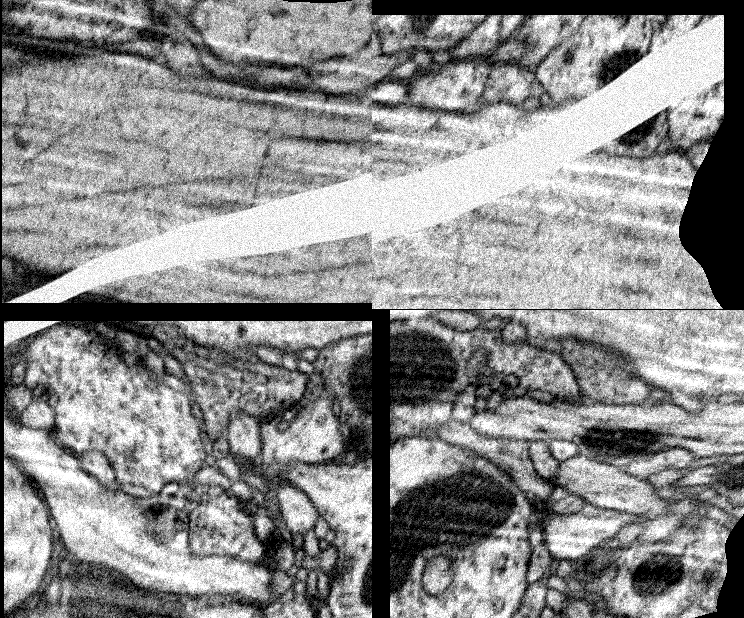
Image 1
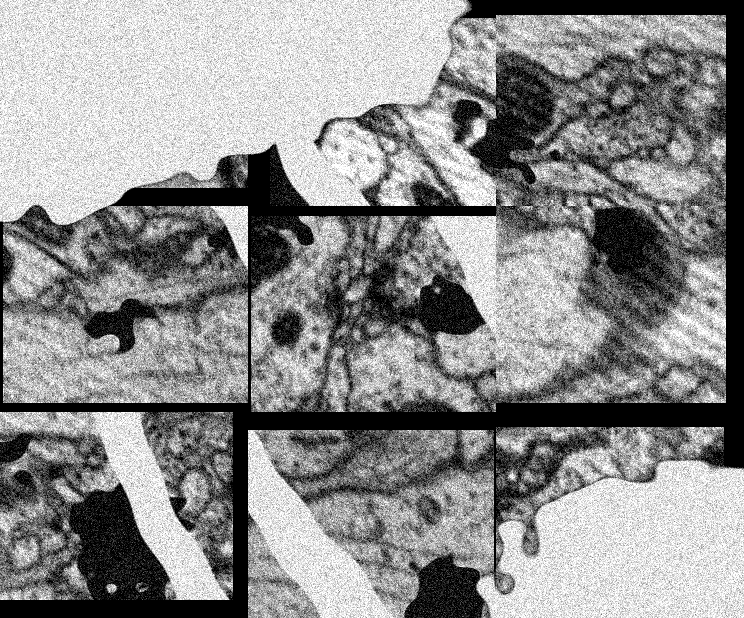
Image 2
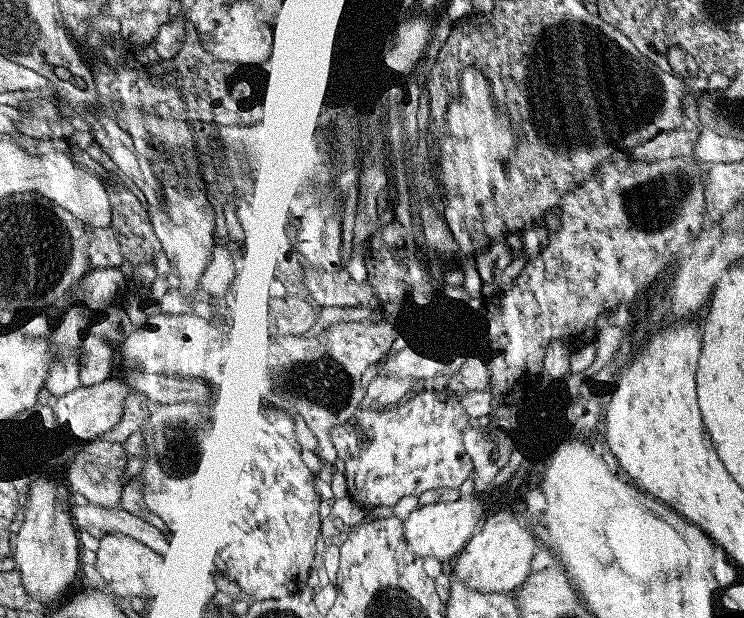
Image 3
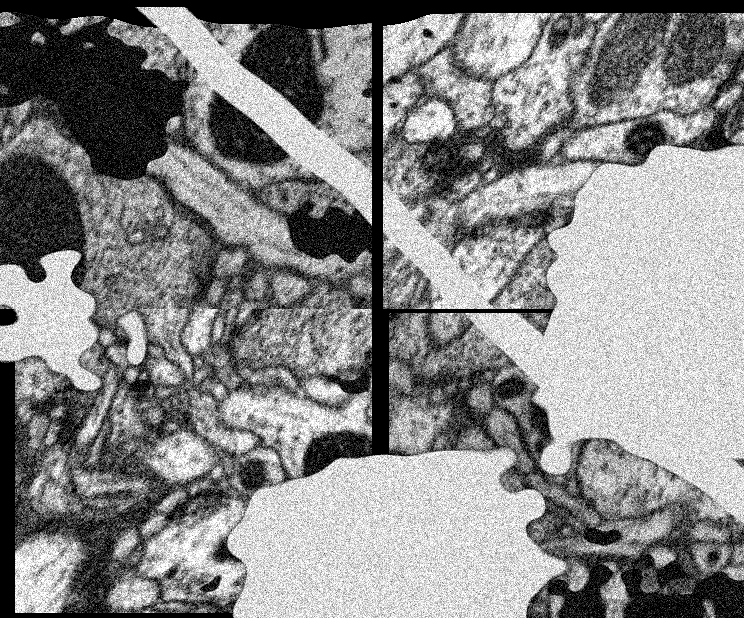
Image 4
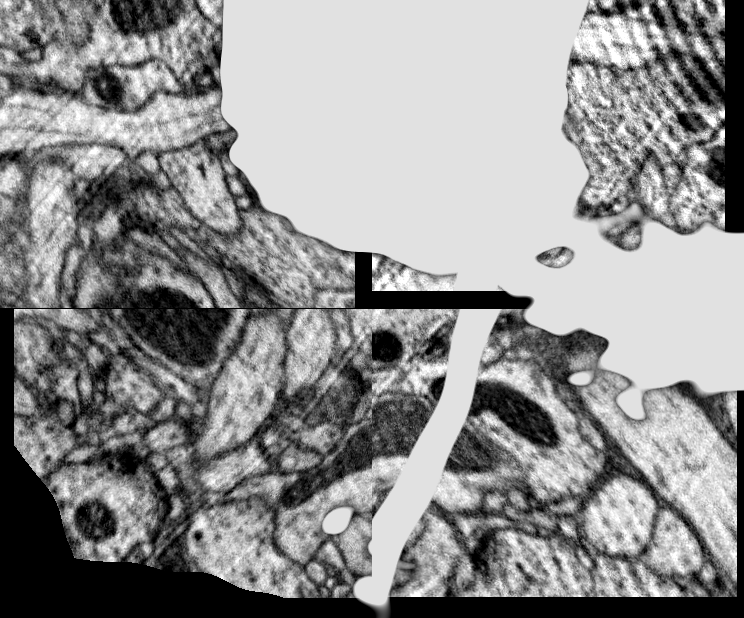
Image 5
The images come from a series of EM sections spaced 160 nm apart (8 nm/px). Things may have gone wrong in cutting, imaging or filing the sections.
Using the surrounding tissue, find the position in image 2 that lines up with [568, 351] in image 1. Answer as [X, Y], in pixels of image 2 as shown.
[559, 96]

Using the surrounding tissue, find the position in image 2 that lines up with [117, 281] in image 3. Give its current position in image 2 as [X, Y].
[609, 126]

